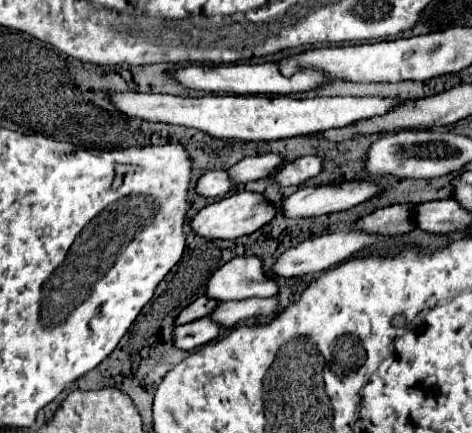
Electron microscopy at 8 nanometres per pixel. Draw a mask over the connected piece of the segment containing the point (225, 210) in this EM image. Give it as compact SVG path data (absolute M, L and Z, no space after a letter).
M242 191L242 193L236 193L236 195L230 195L226 199L220 199L204 209L200 209L192 221L190 221L190 227L196 235L202 235L206 239L238 239L238 237L244 237L244 235L250 235L252 231L260 229L264 223L268 223L272 217L276 215L276 209L272 203L266 201L264 195L260 193L248 193L248 191Z

